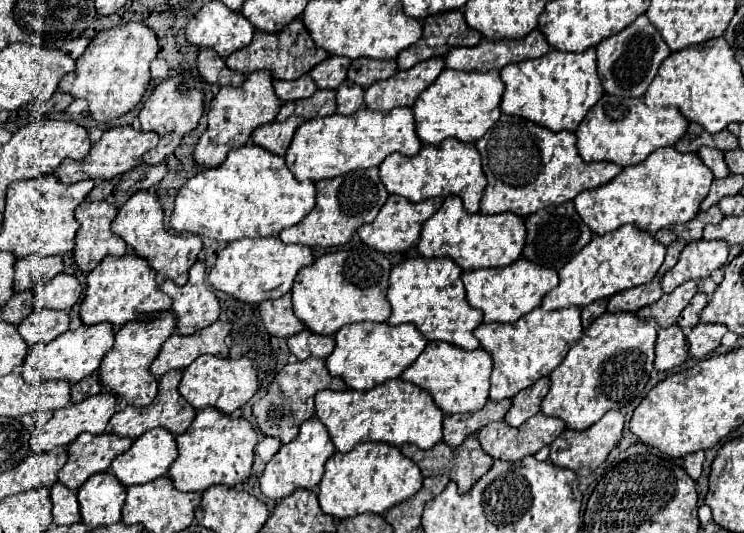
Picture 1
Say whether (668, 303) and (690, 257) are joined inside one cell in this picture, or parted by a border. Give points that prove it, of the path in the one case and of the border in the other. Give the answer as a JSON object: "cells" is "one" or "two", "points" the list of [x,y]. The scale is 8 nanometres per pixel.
{"cells":"two","points":[[664,293],[673,292],[675,288],[678,288],[681,284],[683,284],[683,282],[686,282],[687,280],[697,281]]}

